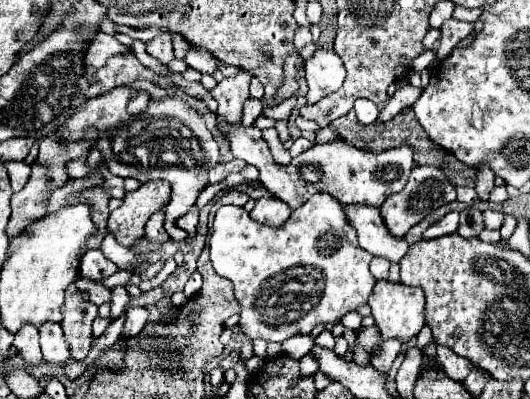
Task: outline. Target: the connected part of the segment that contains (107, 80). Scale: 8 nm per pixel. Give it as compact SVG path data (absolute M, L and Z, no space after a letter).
M116 55L102 69L98 69L96 81L90 83L90 97L102 95L104 91L118 85L128 85L136 79L152 81L154 71L146 69L134 55Z

